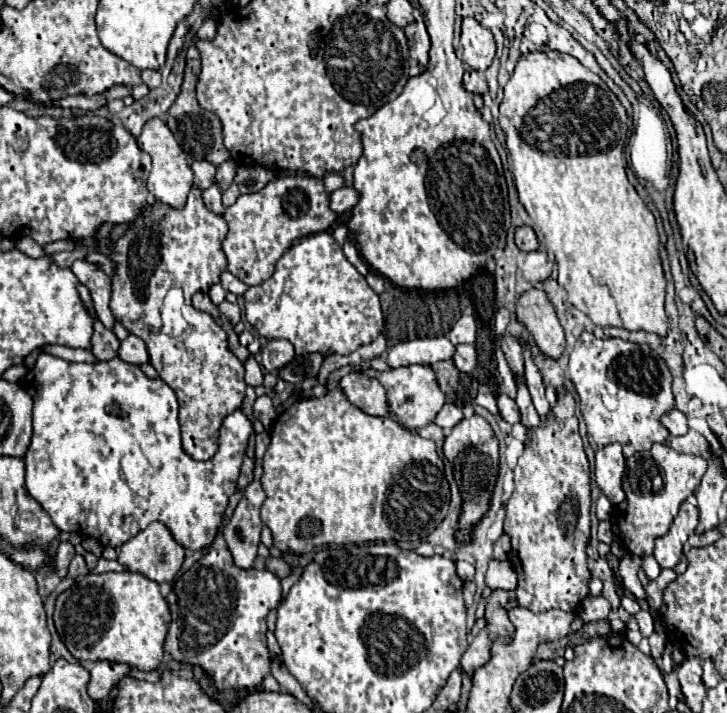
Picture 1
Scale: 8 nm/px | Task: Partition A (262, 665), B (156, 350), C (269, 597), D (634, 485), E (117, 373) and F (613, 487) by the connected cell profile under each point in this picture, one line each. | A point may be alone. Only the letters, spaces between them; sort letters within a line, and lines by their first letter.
A C
B
D
E
F

